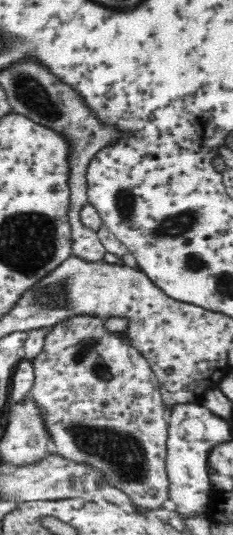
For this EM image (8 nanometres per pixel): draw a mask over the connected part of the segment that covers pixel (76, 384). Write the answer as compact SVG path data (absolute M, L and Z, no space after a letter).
M74 316L66 322L60 322L60 324L53 326L52 330L44 338L44 346L40 351L40 354L36 358L33 358L33 373L35 379L31 388L30 395L34 398L34 401L40 405L45 414L46 425L50 429L50 435L52 435L52 451L56 454L62 455L64 458L72 459L74 461L86 461L86 463L92 463L94 467L98 467L100 471L104 471L108 484L120 487L122 491L130 495L130 499L140 506L141 510L144 510L147 514L153 514L160 508L165 508L169 505L169 478L167 477L166 470L166 456L167 456L167 440L168 440L168 413L165 406L163 406L163 400L159 393L159 385L147 363L129 344L123 333L108 332L103 327L105 319L92 318L91 316Z

